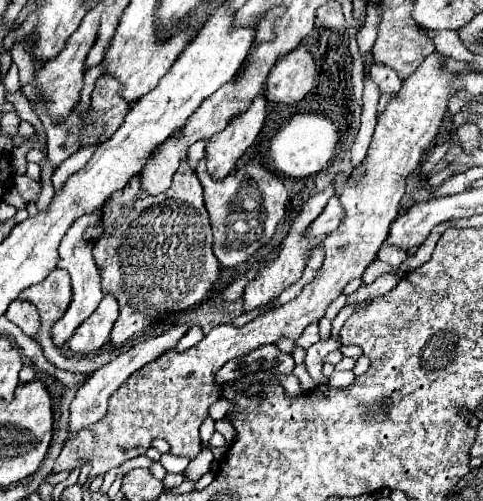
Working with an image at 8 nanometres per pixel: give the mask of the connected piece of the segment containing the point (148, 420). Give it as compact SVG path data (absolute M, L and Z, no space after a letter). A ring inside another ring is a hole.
M440 53L428 55L422 65L404 81L400 95L394 97L384 115L380 115L362 173L356 179L348 177L340 193L340 203L346 215L340 227L324 241L326 257L316 279L308 283L296 299L270 309L270 313L258 315L244 327L218 325L204 335L198 345L180 353L164 353L160 359L138 369L120 385L120 389L110 395L108 413L104 419L82 429L78 435L70 435L64 441L54 463L54 473L70 473L84 463L90 463L92 467L88 481L92 483L94 477L120 467L132 457L144 455L156 437L168 441L170 445L182 445L182 457L192 459L200 453L202 441L198 427L208 417L208 407L220 397L220 385L214 383L214 373L226 361L252 353L252 349L258 349L258 345L274 345L282 337L296 341L306 325L322 319L326 307L342 293L344 285L354 277L362 277L364 269L376 259L378 249L388 237L390 223L394 217L398 217L404 183L408 175L418 169L426 149L434 143L438 127L442 125L442 117L448 111L448 85L456 79L456 75L440 69L442 61L444 57ZM338 247L346 249L338 251Z

